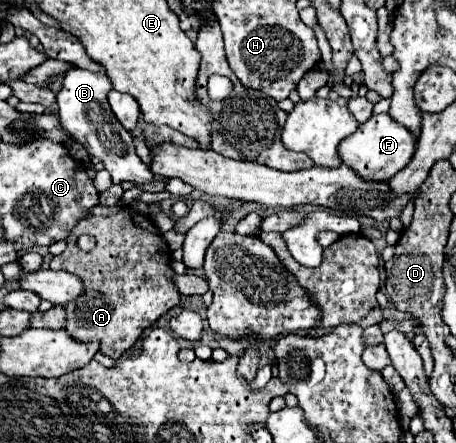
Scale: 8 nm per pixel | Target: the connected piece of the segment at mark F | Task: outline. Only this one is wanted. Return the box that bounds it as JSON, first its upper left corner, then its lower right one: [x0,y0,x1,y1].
[339,113,417,181]

